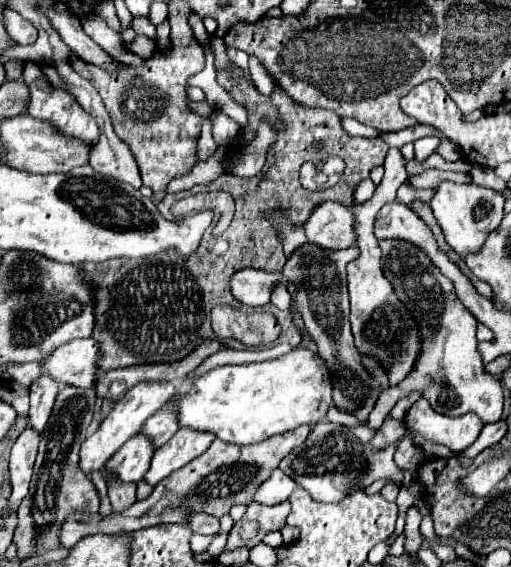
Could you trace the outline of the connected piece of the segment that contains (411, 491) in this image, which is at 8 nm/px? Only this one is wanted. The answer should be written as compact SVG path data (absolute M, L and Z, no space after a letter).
M417 481L410 486L401 488L396 499L396 505L398 505L398 523L396 523L396 531L388 537L390 543L404 531L404 517L406 517L406 511L408 511L417 500L420 500L422 496L423 492Z

